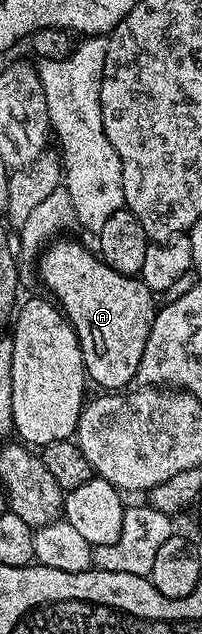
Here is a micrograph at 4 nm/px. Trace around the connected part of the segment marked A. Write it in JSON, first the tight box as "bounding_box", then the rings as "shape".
{"bounding_box":[35,239,155,391],"shape":[[[54,239],[45,246],[35,268],[41,272],[41,281],[50,289],[52,300],[56,302],[66,319],[73,325],[83,351],[85,376],[98,385],[101,391],[121,391],[134,384],[139,359],[143,359],[143,347],[151,331],[155,312],[155,293],[145,286],[140,276],[128,277],[115,271],[102,261],[96,252],[84,249],[77,241]]]}

